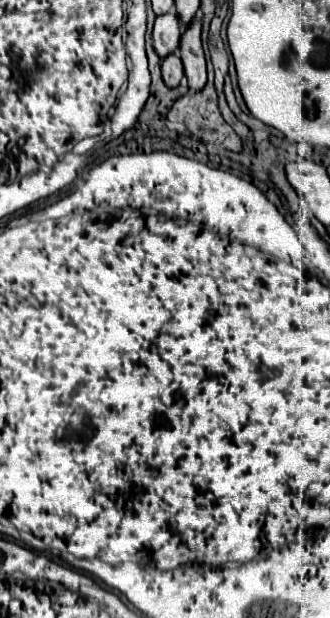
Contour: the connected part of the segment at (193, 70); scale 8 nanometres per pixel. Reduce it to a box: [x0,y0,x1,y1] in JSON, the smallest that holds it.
[179,16,207,90]

